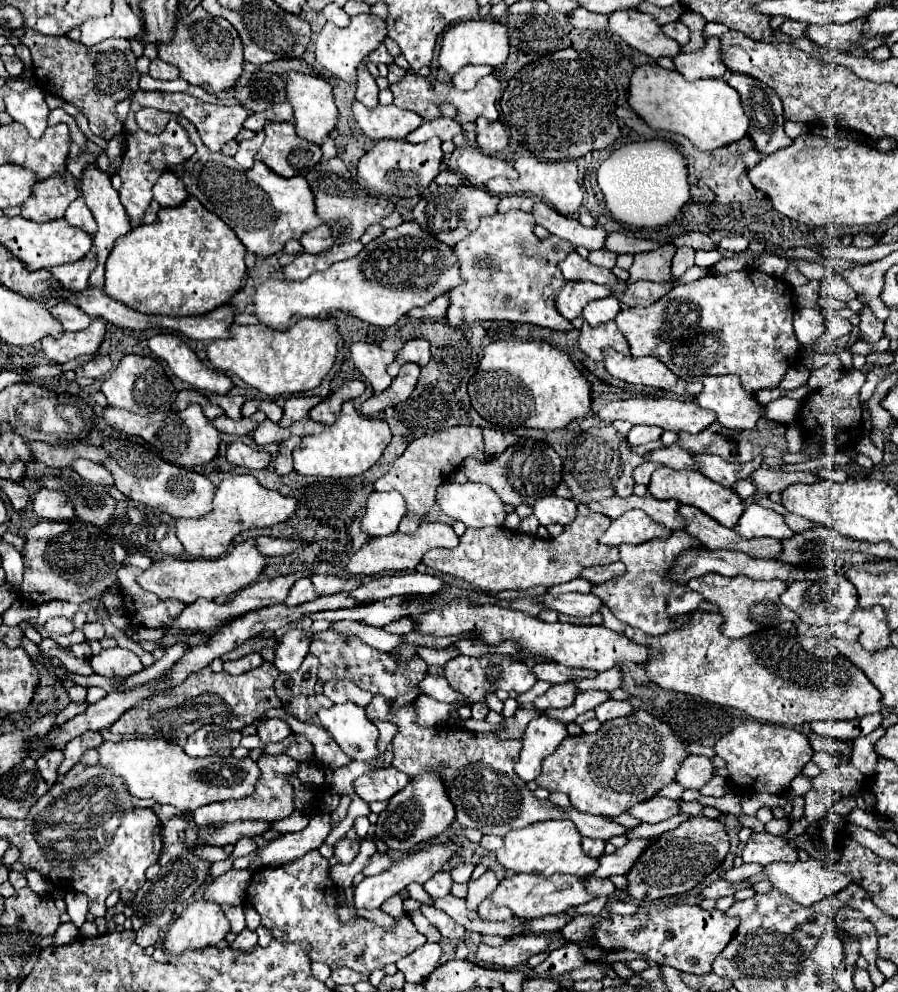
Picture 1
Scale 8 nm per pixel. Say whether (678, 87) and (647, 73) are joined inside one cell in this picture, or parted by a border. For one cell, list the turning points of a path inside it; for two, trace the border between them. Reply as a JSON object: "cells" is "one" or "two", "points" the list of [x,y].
{"cells":"one","points":[[661,82]]}

